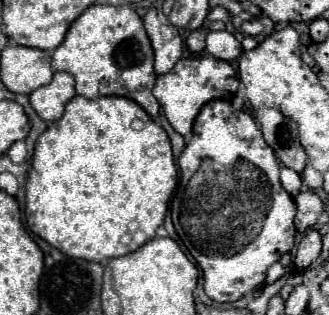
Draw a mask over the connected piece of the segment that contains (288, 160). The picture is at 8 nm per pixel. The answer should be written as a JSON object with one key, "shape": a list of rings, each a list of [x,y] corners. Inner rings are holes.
{"shape":[[[260,108],[258,116],[264,140],[276,152],[282,166],[302,172],[308,164],[308,156],[298,142],[296,126],[290,124],[278,110],[272,108]]]}

